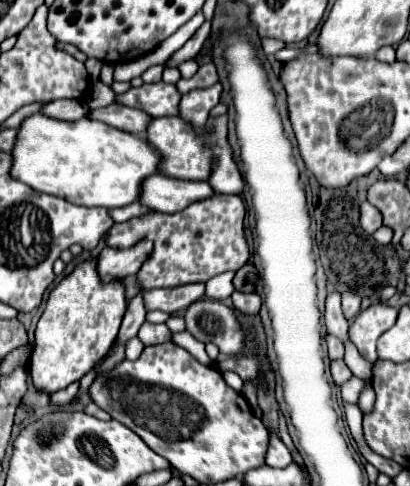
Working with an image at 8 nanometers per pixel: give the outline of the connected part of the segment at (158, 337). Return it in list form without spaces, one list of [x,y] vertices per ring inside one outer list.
[[[144,323],[140,327],[140,341],[144,345],[158,345],[158,343],[166,343],[170,341],[172,331],[162,323],[162,325],[152,325],[152,323]]]

